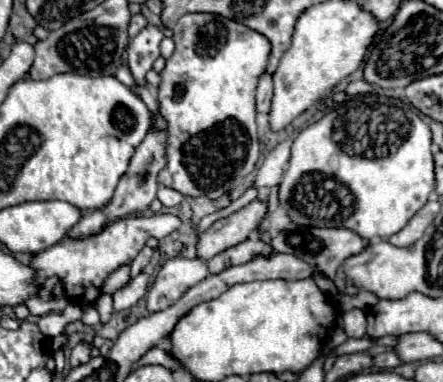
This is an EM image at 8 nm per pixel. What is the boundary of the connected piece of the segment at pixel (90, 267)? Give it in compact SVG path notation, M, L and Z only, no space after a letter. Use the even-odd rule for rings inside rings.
M154 214L150 218L146 218L146 216L120 218L120 220L110 222L100 234L88 236L86 240L64 238L56 246L36 254L32 266L38 272L38 282L56 274L62 280L62 284L66 288L66 298L70 302L76 302L78 306L90 304L100 296L100 286L104 284L108 274L112 274L118 266L130 264L150 236L164 238L170 232L178 230L180 224L182 222L176 214Z

